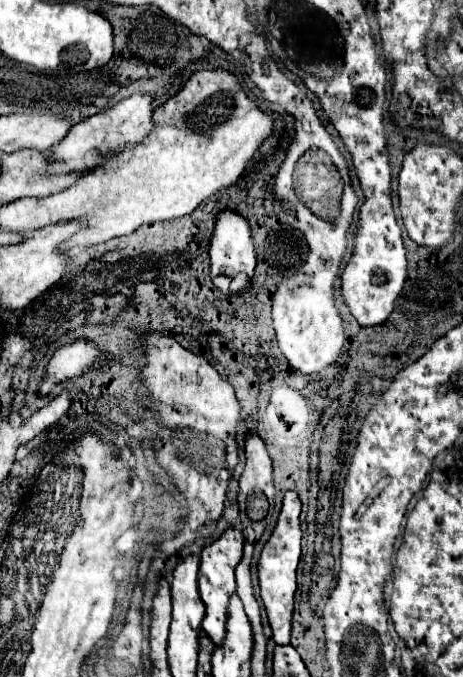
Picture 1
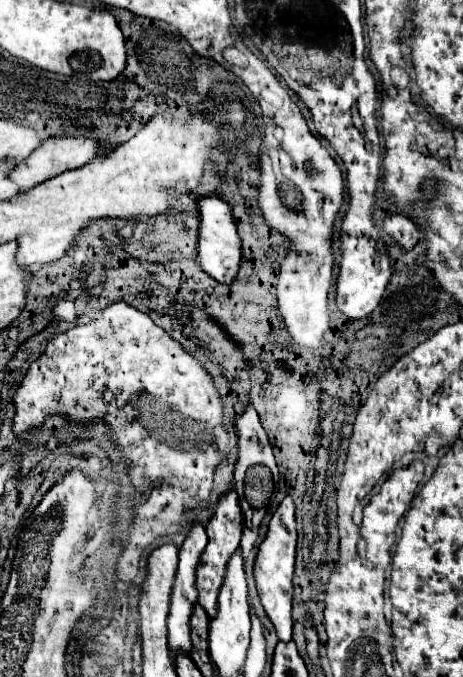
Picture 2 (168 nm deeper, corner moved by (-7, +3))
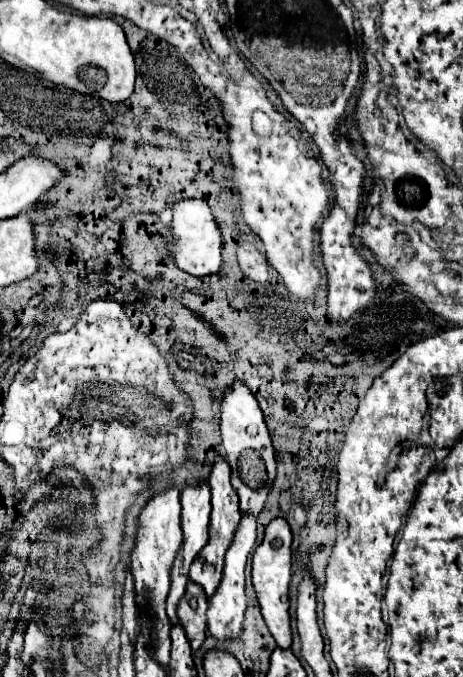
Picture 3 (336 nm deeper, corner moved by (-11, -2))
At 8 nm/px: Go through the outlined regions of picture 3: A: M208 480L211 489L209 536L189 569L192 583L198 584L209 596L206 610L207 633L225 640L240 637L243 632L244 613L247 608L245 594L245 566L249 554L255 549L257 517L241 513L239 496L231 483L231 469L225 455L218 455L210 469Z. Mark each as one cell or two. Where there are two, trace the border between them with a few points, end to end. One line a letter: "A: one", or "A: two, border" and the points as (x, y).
A: two, border (241, 513), (234, 535), (224, 554), (223, 568), (218, 586), (209, 597)

